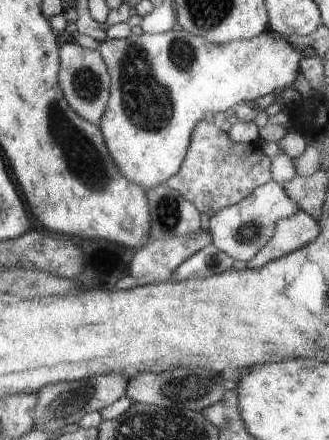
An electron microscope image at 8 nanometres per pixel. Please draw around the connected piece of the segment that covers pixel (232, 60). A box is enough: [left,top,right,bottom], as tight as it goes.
[96,26,302,190]

